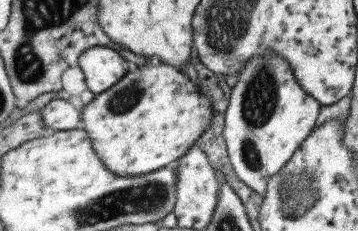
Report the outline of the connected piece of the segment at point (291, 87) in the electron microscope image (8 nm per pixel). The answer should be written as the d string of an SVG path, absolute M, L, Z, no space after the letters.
M262 51L246 61L231 92L232 100L226 110L222 133L227 144L229 161L238 178L254 192L264 196L268 179L283 170L283 166L292 158L296 149L315 129L321 104L304 91L296 81L290 63L284 59L284 55L278 55L276 51Z

